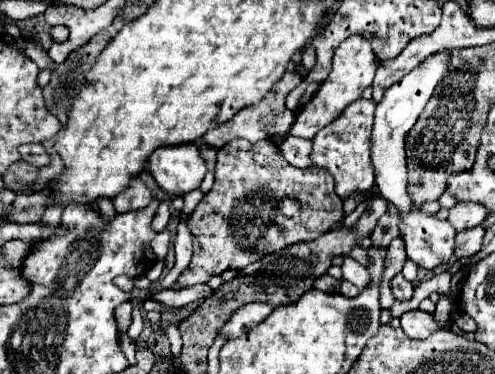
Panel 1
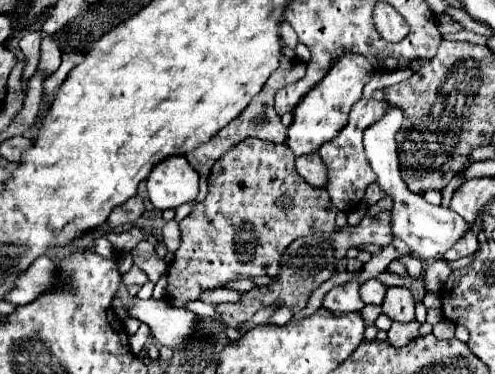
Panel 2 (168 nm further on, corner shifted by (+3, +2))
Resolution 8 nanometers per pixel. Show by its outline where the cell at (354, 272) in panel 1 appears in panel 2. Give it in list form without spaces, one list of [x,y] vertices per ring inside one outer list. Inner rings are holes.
[[[372,278],[366,284],[362,284],[360,296],[362,296],[362,300],[366,304],[378,304],[380,306],[384,302],[384,296],[386,296],[386,286],[382,282],[378,282],[378,280]]]

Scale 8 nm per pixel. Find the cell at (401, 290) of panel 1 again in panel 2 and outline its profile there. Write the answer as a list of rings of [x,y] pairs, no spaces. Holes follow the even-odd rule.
[[[388,288],[382,312],[394,322],[412,322],[414,320],[414,298],[406,288]]]

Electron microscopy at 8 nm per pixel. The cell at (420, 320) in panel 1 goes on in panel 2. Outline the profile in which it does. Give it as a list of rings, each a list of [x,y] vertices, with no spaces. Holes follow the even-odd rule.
[[[394,322],[392,328],[388,330],[388,342],[394,346],[394,348],[400,348],[400,346],[406,346],[410,344],[414,338],[416,338],[416,332],[418,332],[418,322],[408,322],[408,324],[400,324],[400,322]]]

